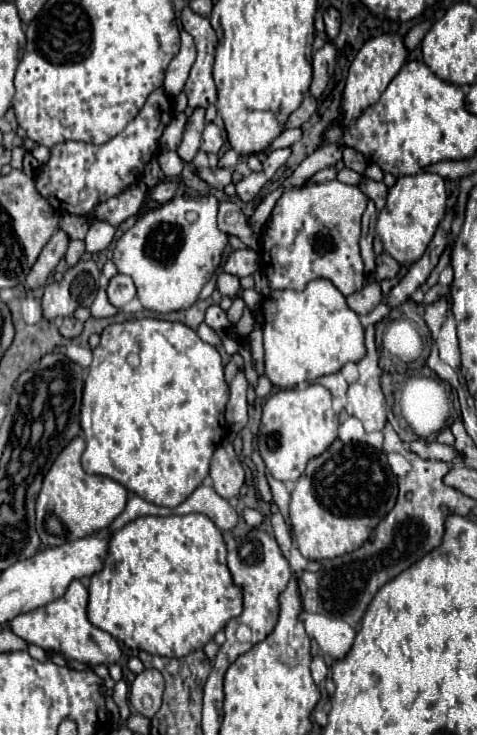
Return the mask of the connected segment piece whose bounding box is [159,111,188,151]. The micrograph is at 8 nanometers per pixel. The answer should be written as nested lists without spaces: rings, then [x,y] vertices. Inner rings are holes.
[[[175,111],[173,114],[173,121],[165,127],[161,139],[159,139],[159,145],[161,145],[161,151],[175,151],[181,143],[181,137],[183,137],[183,129],[185,129],[188,117],[184,112]]]

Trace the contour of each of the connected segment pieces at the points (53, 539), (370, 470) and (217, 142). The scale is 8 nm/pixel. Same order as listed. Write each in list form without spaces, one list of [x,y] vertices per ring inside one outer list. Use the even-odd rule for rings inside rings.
[[[75,437],[55,459],[53,467],[43,479],[43,489],[37,497],[37,533],[43,545],[55,547],[85,535],[105,529],[127,503],[127,489],[109,477],[89,477],[81,469],[81,453],[85,441]]]
[[[341,439],[333,441],[323,455],[313,457],[307,463],[305,473],[297,479],[295,491],[291,493],[289,519],[301,555],[307,559],[321,561],[347,555],[359,549],[367,541],[371,531],[377,527],[377,523],[383,521],[385,515],[393,509],[395,499],[397,499],[397,477],[393,475],[387,463],[387,453],[383,449],[375,449],[365,443],[343,443]]]
[[[207,123],[203,131],[203,141],[201,141],[201,151],[205,153],[219,153],[223,145],[223,135],[221,129],[215,123]]]

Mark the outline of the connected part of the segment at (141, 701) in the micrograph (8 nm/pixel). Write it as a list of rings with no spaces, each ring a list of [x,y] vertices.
[[[157,669],[141,671],[129,689],[129,701],[135,711],[147,719],[151,719],[161,707],[163,697],[163,677]]]

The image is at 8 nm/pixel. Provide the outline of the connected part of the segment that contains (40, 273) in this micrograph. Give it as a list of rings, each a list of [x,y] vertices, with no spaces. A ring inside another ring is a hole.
[[[61,229],[49,239],[49,243],[43,247],[39,259],[35,261],[33,269],[27,275],[27,287],[29,289],[37,289],[37,287],[43,287],[47,283],[47,277],[53,275],[59,259],[65,255],[65,251],[69,247],[69,241],[71,239]]]

